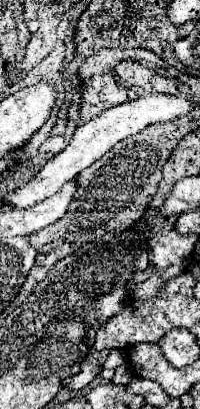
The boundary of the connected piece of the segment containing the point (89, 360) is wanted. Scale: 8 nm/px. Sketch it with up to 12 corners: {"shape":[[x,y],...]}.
{"shape":[[110,351],[86,357],[80,373],[64,383],[68,389],[82,389],[100,373]]}

